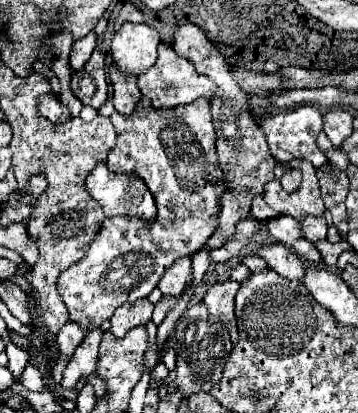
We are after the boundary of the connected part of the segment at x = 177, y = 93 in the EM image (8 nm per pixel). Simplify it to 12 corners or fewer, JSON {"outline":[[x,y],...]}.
{"outline":[[169,44],[139,76],[155,108],[213,100],[217,86]]}

